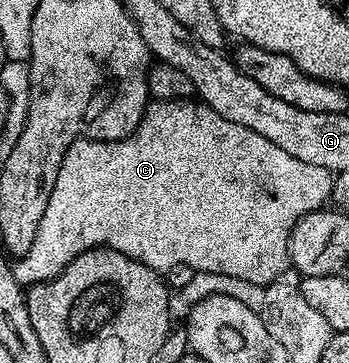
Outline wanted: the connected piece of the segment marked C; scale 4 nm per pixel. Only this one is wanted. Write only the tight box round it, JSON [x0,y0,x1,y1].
[17,100,332,286]

